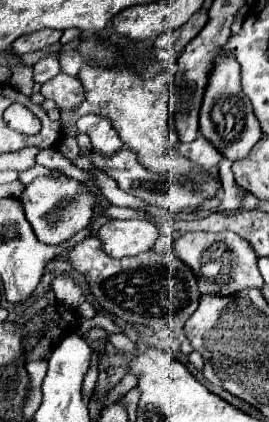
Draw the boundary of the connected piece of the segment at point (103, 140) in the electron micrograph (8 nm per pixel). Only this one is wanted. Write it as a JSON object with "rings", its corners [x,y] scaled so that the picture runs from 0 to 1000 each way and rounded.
{"rings":[[[364,270],[305,275],[283,289],[283,303],[297,313],[320,313],[335,322],[335,332],[342,332],[342,351],[357,360],[379,360],[387,370],[424,365],[431,355],[446,355],[461,346],[446,336],[446,322],[431,318],[431,308],[416,303],[416,294],[387,275],[364,275]]]}

